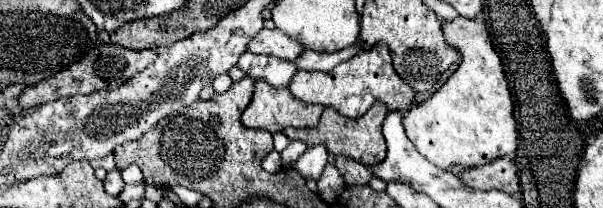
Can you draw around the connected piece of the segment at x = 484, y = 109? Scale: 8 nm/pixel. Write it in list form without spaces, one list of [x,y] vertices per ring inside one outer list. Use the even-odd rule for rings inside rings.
[[[456,17],[442,21],[442,31],[448,45],[462,55],[462,63],[430,99],[412,105],[404,115],[408,139],[430,163],[444,171],[452,171],[454,165],[472,169],[514,153],[518,147],[514,103],[484,23]]]

